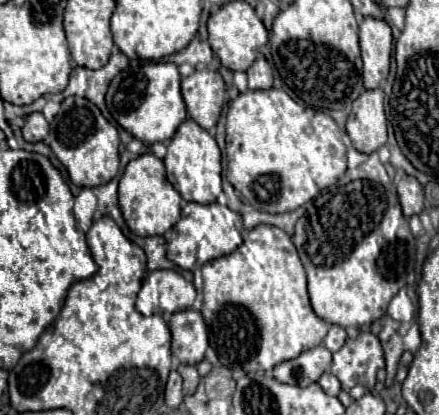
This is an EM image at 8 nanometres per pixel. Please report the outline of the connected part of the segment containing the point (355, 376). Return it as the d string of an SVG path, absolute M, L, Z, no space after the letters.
M360 330L358 338L348 338L334 354L330 372L340 380L342 390L346 392L356 384L372 392L376 372L380 368L384 368L384 350L378 336L368 330Z

